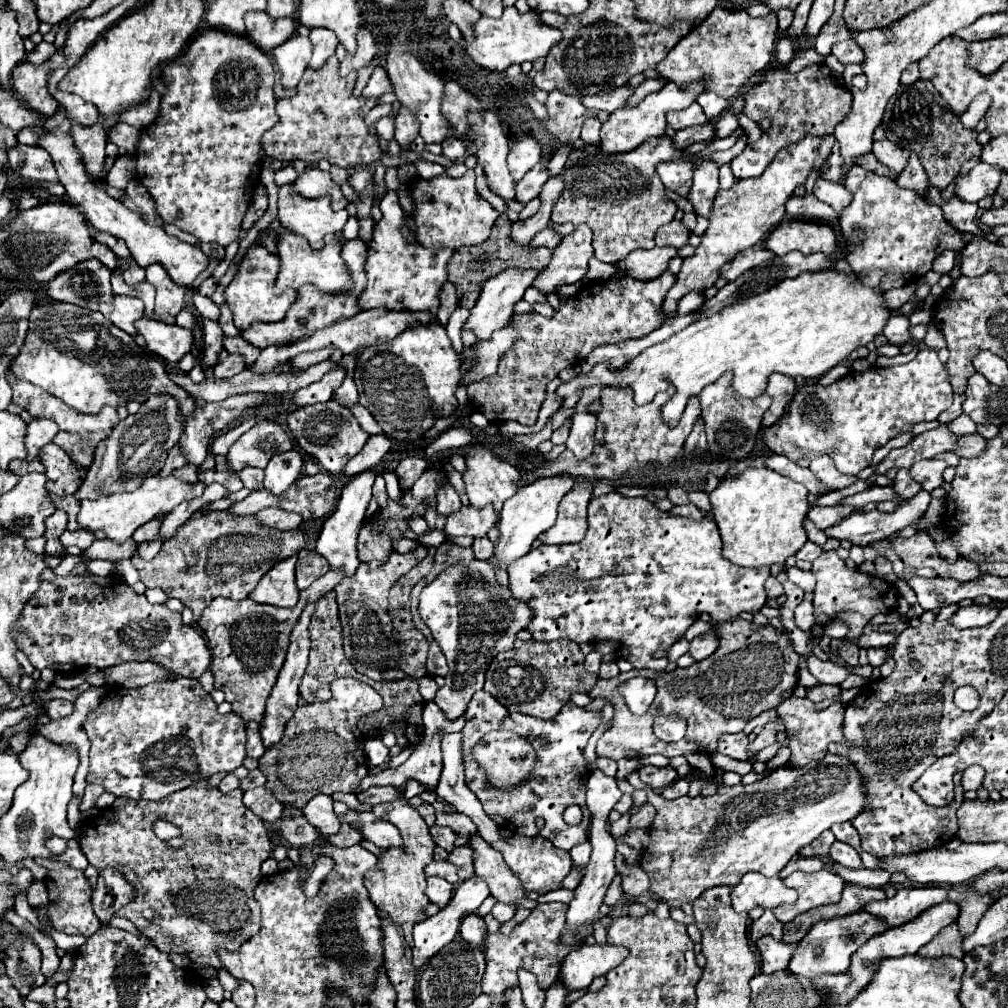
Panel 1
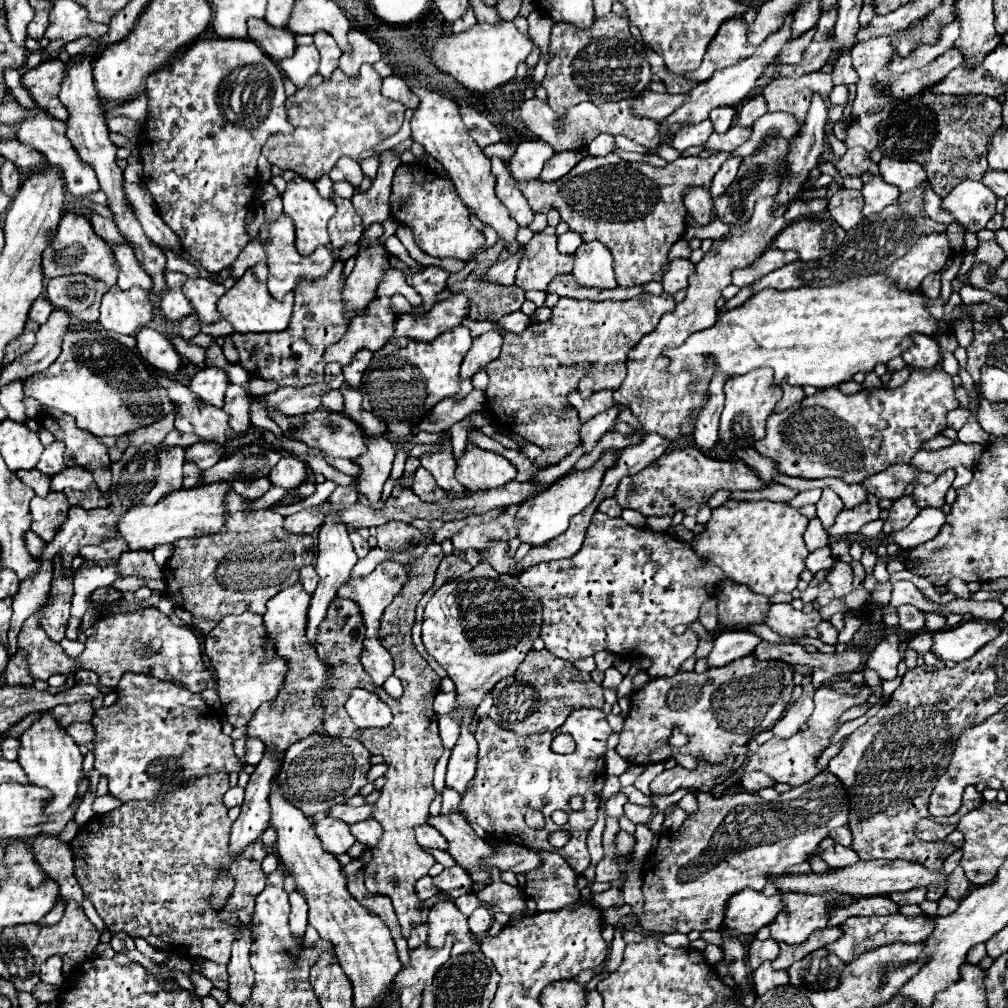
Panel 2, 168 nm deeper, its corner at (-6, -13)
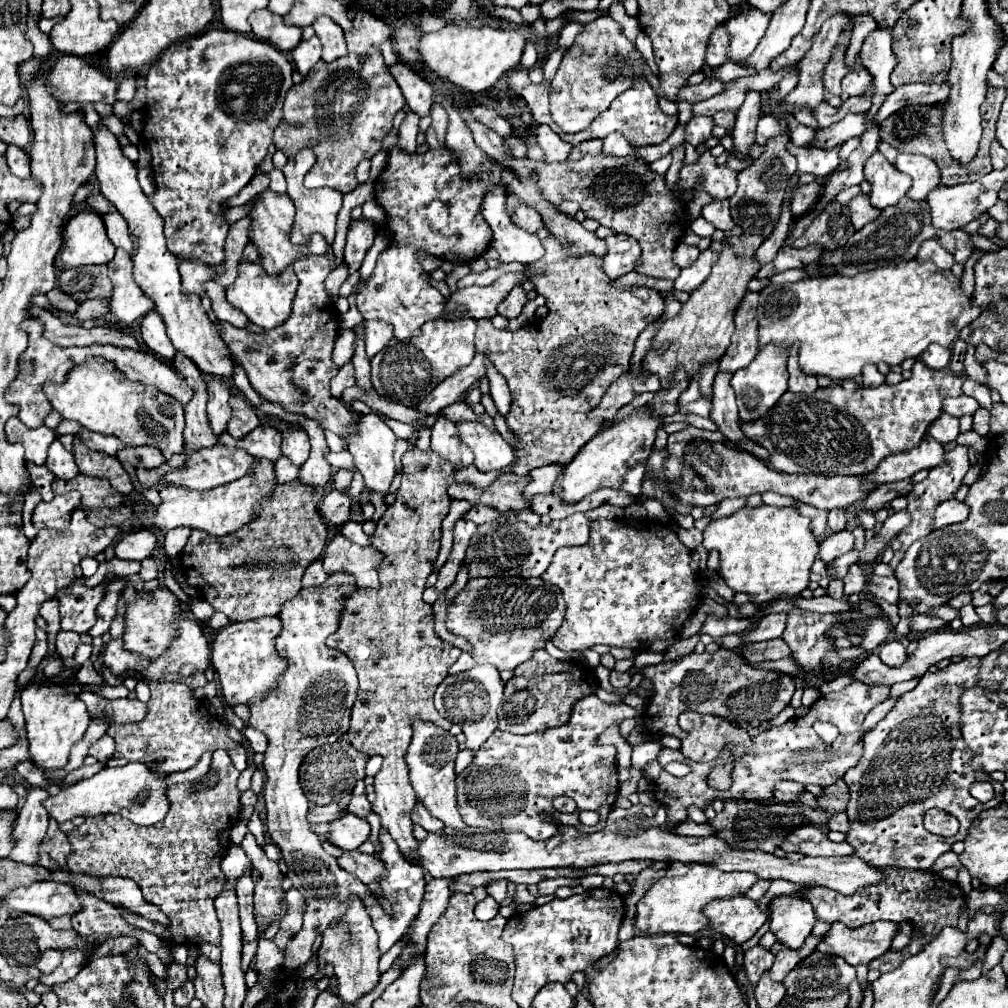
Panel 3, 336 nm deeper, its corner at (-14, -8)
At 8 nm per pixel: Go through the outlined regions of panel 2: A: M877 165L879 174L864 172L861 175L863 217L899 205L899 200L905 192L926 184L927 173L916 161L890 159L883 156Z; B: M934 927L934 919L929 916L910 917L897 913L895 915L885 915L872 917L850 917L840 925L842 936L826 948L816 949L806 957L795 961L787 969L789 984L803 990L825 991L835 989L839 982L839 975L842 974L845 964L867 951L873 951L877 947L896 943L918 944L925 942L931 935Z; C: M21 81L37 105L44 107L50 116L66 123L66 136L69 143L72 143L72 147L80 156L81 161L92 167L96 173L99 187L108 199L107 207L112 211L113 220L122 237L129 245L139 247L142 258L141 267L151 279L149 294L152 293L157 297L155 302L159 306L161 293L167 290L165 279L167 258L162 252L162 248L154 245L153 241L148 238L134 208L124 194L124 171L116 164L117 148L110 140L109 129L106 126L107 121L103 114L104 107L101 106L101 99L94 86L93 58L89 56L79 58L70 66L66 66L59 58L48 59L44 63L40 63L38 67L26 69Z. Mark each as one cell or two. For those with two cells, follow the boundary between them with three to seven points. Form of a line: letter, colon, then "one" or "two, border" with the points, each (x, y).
A: two, border (879, 173), (891, 183), (902, 194)
B: two, border (825, 949), (835, 954), (845, 963)
C: two, border (67, 66), (58, 94), (59, 100), (68, 114), (65, 122)

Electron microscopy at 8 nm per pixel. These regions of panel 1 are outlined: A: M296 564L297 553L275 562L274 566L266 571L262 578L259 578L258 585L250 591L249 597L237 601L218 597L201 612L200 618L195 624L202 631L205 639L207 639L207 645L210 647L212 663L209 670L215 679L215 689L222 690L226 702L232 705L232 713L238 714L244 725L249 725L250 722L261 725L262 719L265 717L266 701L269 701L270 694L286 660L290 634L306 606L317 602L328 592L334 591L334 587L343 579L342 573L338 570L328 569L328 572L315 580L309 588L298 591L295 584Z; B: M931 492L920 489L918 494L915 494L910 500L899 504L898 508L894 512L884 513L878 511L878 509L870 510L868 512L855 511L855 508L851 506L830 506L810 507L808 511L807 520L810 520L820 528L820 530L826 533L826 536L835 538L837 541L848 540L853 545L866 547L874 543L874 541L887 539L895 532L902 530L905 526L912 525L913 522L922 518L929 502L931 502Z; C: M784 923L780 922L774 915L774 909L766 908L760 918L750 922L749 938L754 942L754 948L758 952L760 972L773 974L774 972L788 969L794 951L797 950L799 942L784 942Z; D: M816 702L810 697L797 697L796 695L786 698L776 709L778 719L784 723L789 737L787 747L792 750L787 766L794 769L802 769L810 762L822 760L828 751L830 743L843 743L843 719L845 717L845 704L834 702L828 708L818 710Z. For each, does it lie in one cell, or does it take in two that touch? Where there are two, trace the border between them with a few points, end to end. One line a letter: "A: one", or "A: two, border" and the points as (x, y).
A: two, border (299, 591), (297, 601), (291, 606), (261, 603), (248, 597)
B: two, border (855, 511), (838, 520), (822, 530)
C: two, border (782, 939), (764, 934), (754, 942)
D: one

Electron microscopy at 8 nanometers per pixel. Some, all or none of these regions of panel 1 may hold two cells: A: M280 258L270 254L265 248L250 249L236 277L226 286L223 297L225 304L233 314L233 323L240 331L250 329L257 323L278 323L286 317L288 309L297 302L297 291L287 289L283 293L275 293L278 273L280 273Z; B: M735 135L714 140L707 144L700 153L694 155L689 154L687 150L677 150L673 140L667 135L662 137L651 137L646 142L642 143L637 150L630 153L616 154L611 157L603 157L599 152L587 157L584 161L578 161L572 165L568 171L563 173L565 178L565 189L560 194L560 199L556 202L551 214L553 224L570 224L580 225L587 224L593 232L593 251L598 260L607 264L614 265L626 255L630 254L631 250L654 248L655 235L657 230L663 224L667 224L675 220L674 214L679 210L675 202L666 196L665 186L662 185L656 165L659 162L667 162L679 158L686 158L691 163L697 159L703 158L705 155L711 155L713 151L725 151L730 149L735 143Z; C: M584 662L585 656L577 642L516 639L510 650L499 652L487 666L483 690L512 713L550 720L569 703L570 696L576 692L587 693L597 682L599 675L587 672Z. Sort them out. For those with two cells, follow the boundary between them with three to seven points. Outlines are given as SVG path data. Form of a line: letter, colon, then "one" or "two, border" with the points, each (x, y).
A: one
B: one
C: one

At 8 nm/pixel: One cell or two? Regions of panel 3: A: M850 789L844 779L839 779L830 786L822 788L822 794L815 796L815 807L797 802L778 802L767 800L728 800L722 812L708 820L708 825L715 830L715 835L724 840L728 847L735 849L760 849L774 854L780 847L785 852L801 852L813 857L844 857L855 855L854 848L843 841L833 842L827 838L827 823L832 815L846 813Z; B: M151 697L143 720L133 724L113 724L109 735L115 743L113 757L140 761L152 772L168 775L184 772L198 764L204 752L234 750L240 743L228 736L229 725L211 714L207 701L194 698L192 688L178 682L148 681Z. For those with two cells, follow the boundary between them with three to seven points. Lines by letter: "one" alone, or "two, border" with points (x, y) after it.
A: two, border (825, 830), (809, 823), (799, 825), (778, 846)
B: one

